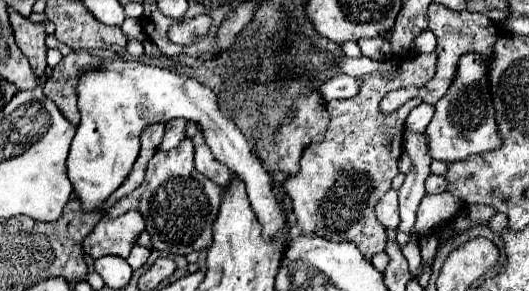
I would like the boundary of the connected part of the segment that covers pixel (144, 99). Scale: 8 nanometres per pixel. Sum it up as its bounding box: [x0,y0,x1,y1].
[67,57,291,237]

